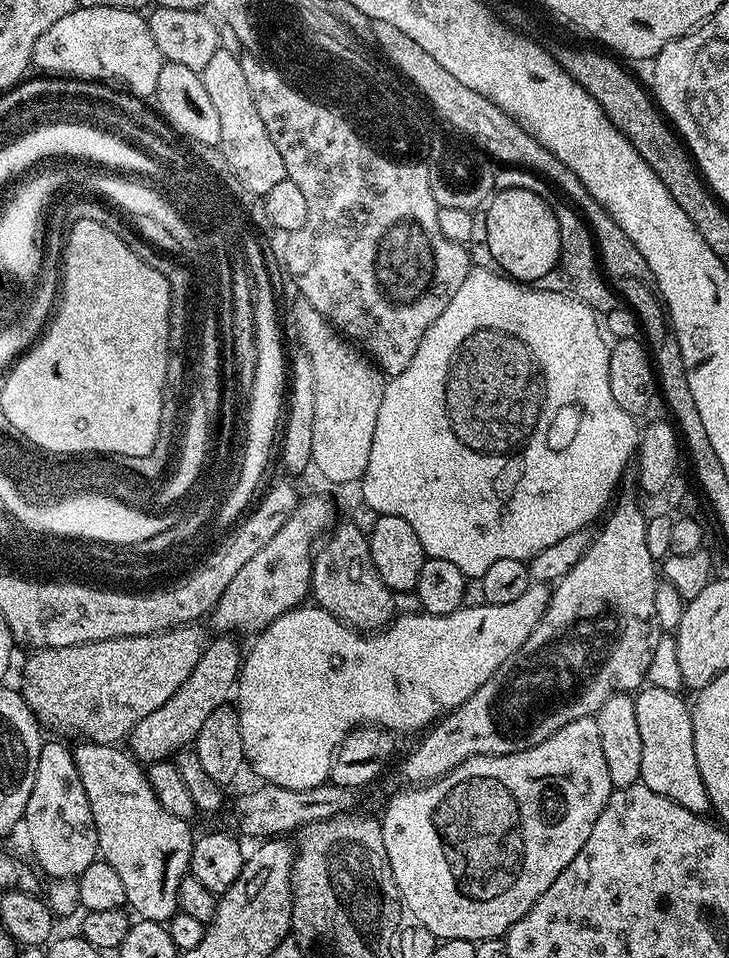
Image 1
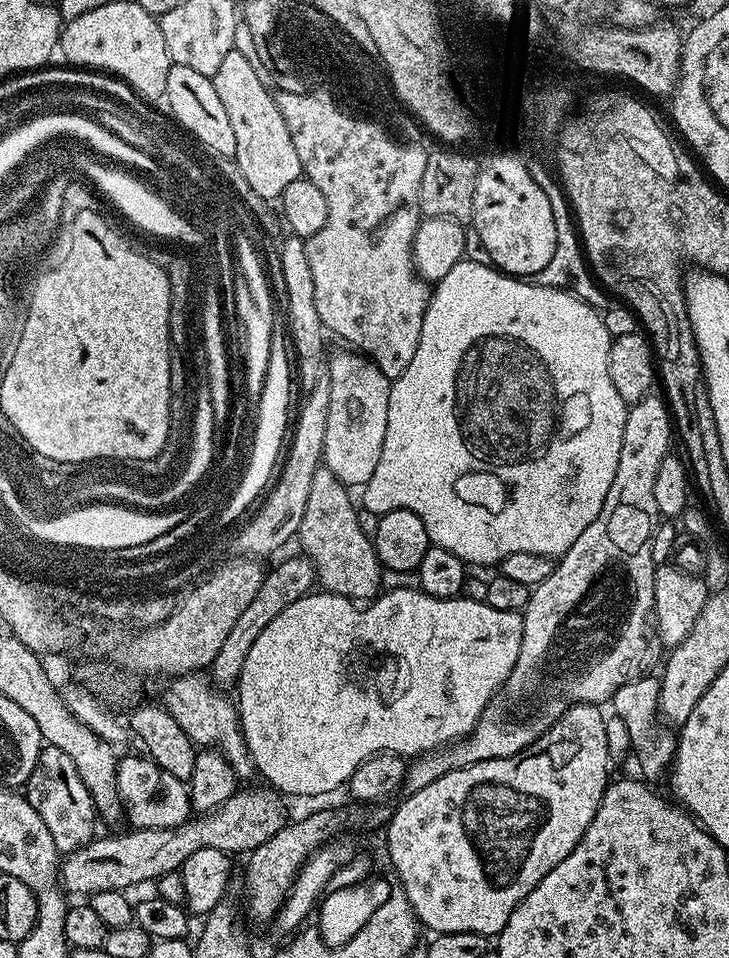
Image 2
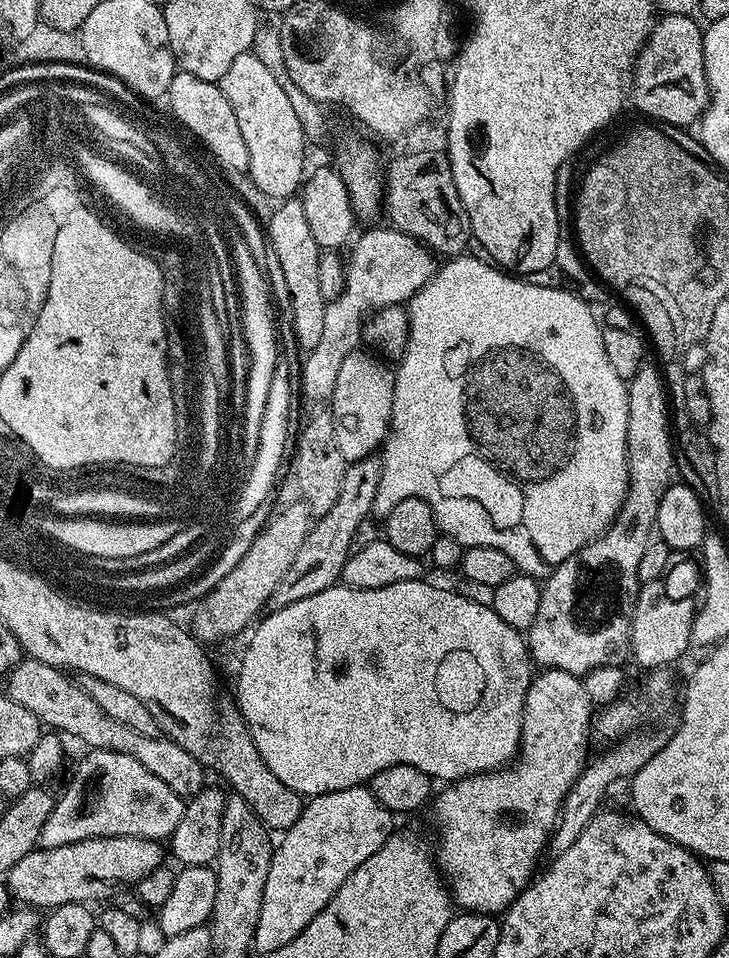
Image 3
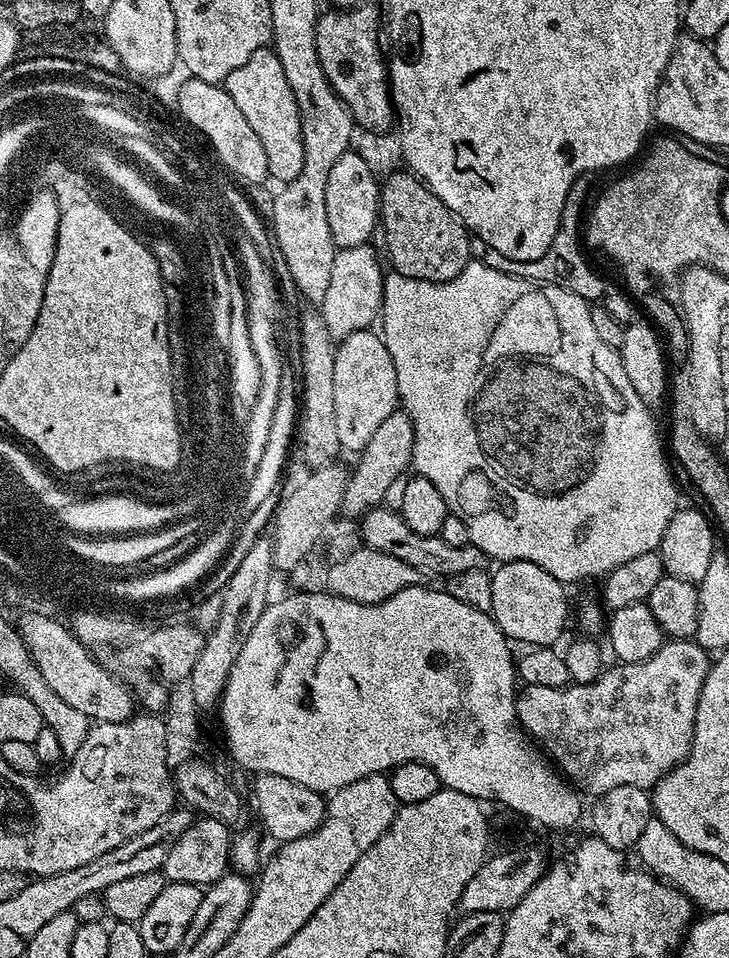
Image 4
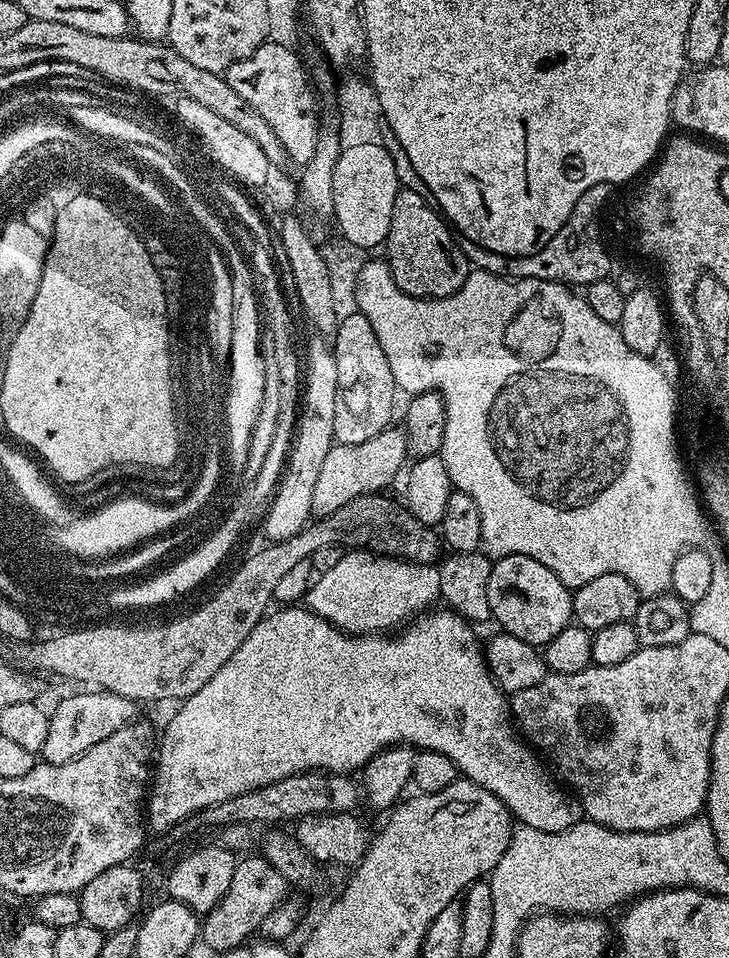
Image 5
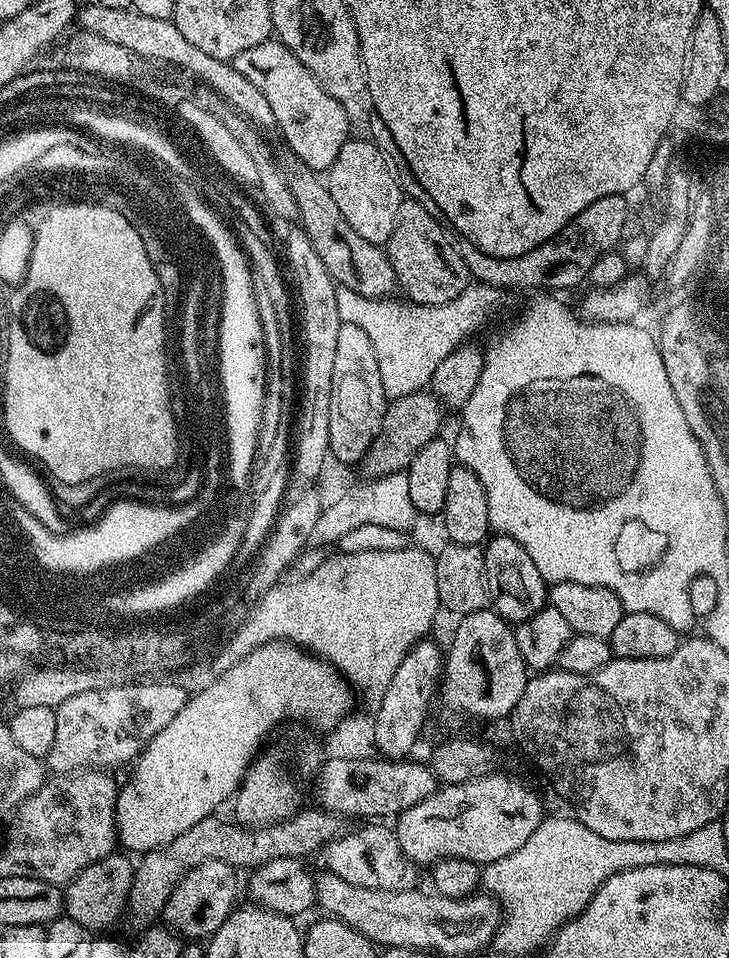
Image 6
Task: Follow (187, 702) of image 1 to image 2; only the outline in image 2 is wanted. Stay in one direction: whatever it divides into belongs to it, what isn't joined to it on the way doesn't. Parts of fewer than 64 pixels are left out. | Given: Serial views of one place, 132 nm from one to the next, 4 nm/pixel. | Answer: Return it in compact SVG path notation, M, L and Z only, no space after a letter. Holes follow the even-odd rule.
M295 555L282 561L273 572L269 571L265 575L258 594L254 594L254 602L250 602L250 606L242 610L238 622L234 622L234 630L230 630L226 642L222 642L222 650L218 650L218 658L214 658L210 669L210 679L217 689L228 690L231 684L233 687L239 681L246 654L250 654L250 646L254 646L254 638L258 638L258 634L262 634L262 630L266 630L266 626L270 626L270 622L274 622L274 618L278 618L278 614L282 614L282 610L286 610L290 602L298 602L298 598L313 591L317 583L316 567L303 555Z

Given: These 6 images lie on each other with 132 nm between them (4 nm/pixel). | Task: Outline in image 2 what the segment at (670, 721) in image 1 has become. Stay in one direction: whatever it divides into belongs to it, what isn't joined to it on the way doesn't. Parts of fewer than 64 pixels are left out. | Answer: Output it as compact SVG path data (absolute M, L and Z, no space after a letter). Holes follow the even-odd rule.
M645 674L634 682L626 682L626 686L618 686L610 701L611 715L620 717L623 720L626 730L630 734L631 749L634 756L640 759L639 775L645 781L653 782L660 775L667 773L672 767L672 761L676 755L677 737L671 727L665 726L659 715L660 707L660 682L655 675Z

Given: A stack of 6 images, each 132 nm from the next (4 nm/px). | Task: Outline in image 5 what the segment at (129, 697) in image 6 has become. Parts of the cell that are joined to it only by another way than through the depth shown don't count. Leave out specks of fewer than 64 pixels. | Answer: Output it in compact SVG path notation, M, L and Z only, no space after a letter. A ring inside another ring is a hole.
M80 690L65 700L56 704L56 709L51 709L46 730L46 742L42 746L39 755L43 763L65 764L74 758L81 756L90 746L102 742L102 738L108 738L114 734L114 730L120 730L122 726L132 723L137 719L137 701L126 698L122 694L105 692L103 690Z

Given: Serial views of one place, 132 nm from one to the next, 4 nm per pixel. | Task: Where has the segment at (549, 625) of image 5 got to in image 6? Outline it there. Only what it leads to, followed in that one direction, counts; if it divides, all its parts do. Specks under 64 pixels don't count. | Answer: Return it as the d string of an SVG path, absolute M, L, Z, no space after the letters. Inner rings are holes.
M493 535L483 545L484 561L486 562L486 578L488 579L488 594L491 607L515 626L534 618L550 600L549 585L538 574L538 566L534 566L534 558L522 550L518 542L509 536Z

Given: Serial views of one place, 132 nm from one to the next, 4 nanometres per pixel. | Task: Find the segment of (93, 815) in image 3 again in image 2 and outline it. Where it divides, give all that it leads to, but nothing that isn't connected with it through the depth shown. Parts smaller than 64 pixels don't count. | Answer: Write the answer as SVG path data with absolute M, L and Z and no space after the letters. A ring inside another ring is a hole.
M128 756L125 760L123 757L116 765L116 785L126 820L133 829L182 826L194 812L187 783L162 770L153 760L140 756Z

